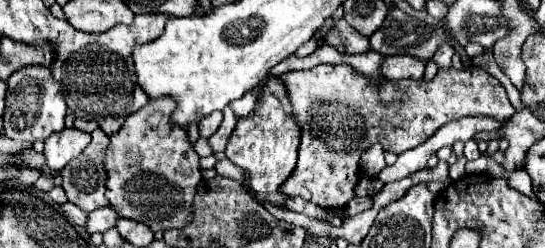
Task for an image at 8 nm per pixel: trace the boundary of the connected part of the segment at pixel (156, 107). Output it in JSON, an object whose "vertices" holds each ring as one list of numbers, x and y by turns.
{"vertices":[[170,97,148,101,110,137,110,147,106,149,106,197,110,205,122,217,146,223,152,231,184,229,190,223,192,199,202,179,200,157,188,141,186,129,170,123,172,109,174,101]]}

